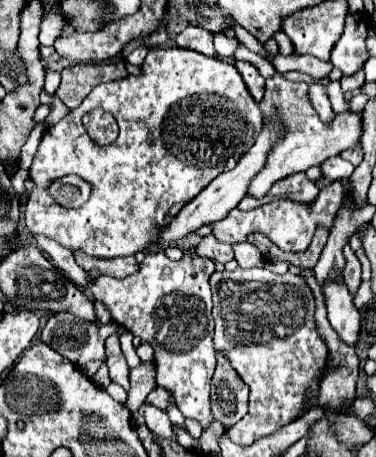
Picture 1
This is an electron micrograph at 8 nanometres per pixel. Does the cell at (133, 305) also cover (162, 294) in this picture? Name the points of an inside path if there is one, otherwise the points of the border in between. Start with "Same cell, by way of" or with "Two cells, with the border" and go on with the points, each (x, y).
Same cell, by way of (148, 304)

